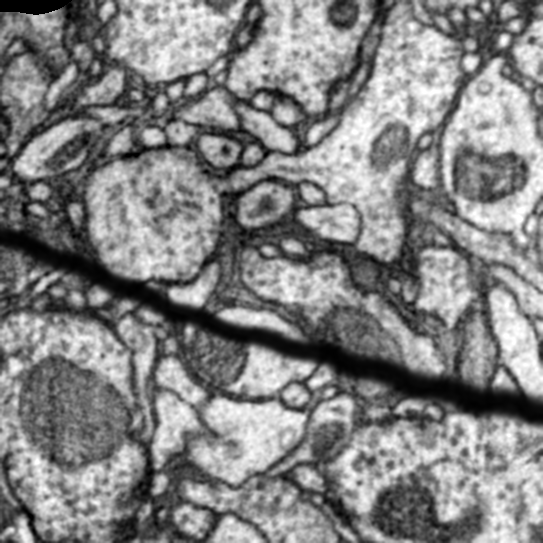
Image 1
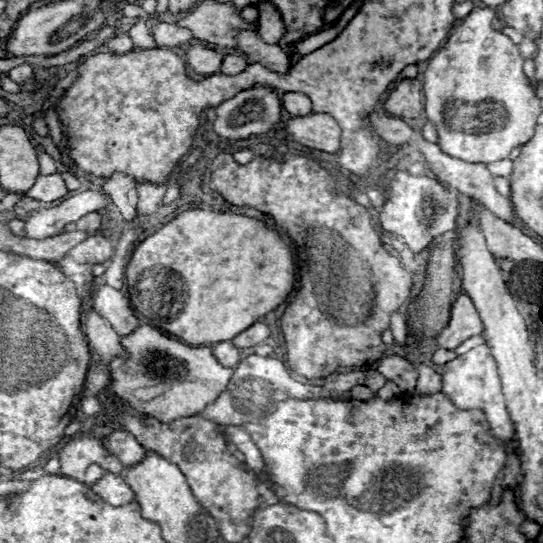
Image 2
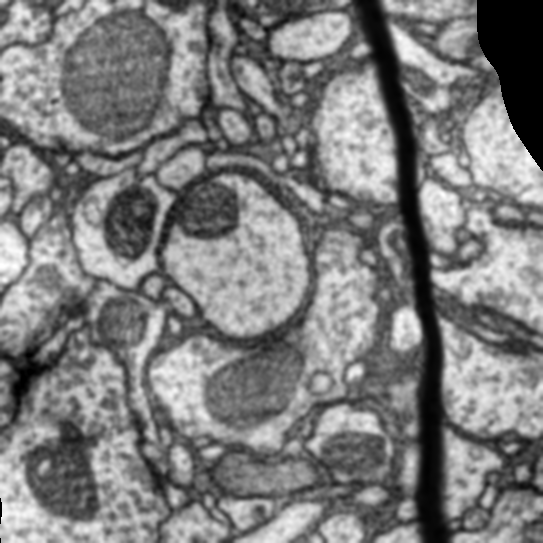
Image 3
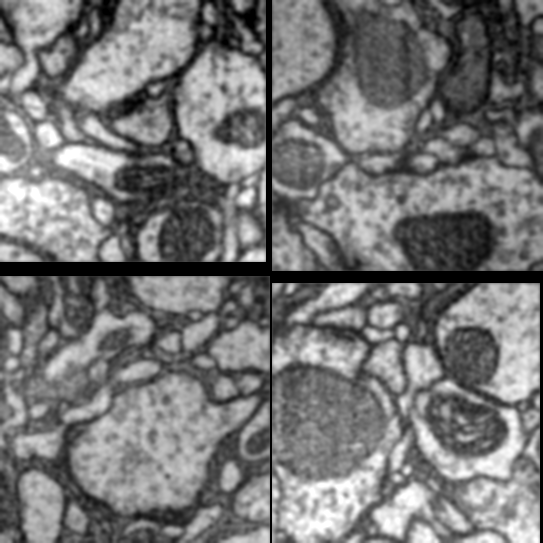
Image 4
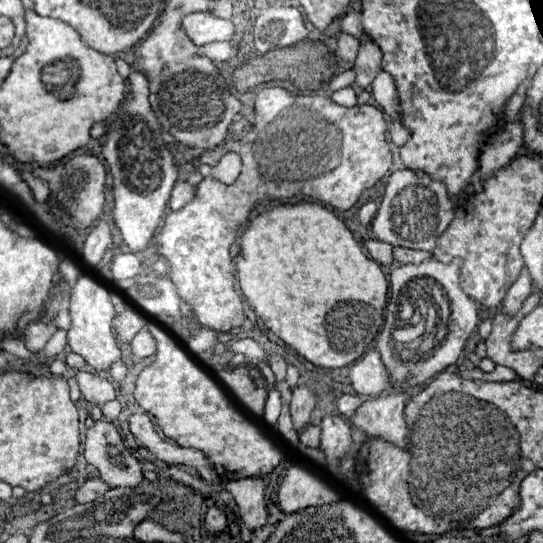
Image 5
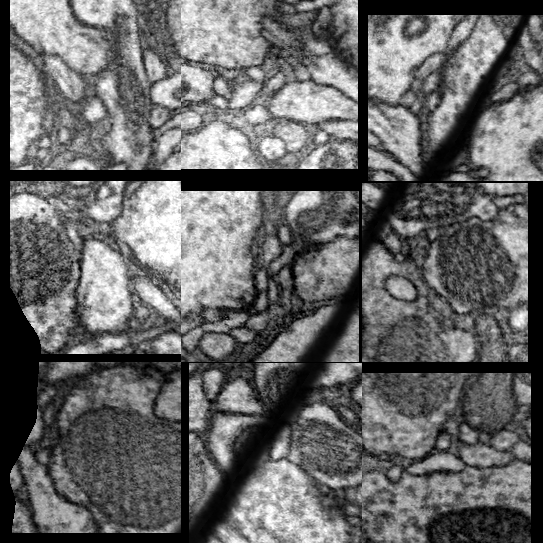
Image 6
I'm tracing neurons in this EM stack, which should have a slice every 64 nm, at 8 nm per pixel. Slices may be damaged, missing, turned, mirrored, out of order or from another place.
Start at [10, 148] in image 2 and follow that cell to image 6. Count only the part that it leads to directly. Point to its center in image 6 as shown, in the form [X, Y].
[104, 299]

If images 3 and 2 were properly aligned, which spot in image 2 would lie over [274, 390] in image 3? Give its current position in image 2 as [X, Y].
[352, 267]

